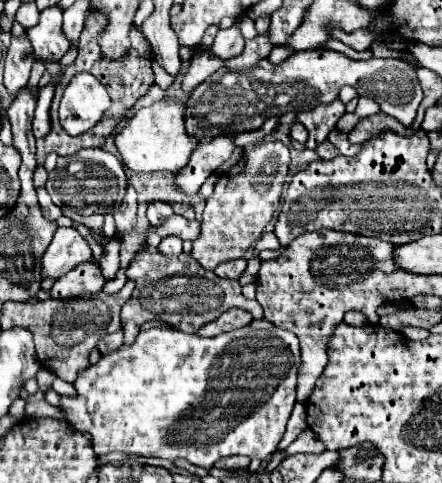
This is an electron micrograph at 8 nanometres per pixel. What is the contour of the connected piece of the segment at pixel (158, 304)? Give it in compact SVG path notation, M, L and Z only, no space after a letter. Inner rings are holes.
M152 248L138 250L134 260L130 262L126 276L136 282L136 288L132 298L122 306L122 328L126 332L124 344L130 346L138 334L138 326L144 324L146 320L154 320L156 316L158 320L164 320L172 328L190 332L190 334L198 332L208 322L206 314L200 314L208 310L226 312L228 308L241 308L250 312L253 319L264 317L263 309L256 299L246 299L242 296L242 286L238 280L224 280L216 276L214 272L206 272L198 266L198 262L190 260L190 256L182 256L182 262L180 264L174 262L174 266L170 266L170 262L174 260L162 258L158 266L152 264ZM178 266L182 274L176 274ZM152 310L158 310L158 312L152 312Z

